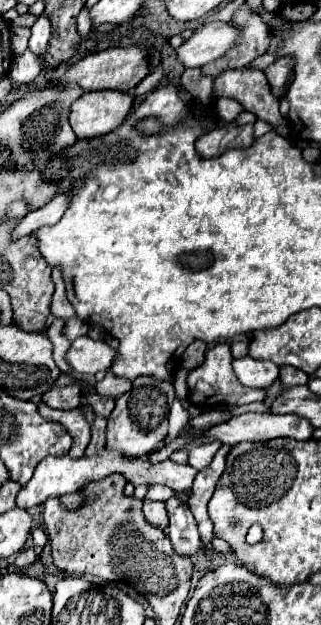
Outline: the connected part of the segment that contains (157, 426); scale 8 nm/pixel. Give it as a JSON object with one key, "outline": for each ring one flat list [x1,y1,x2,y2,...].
{"outline":[[137,377,133,381,131,393,127,391,121,395,115,403,113,413,109,415,107,421,107,451,121,451,129,459,139,459,139,457,149,457,157,447,161,447,165,435,167,435,167,415,169,407,173,403,175,391,169,383,161,383,153,377]]}

